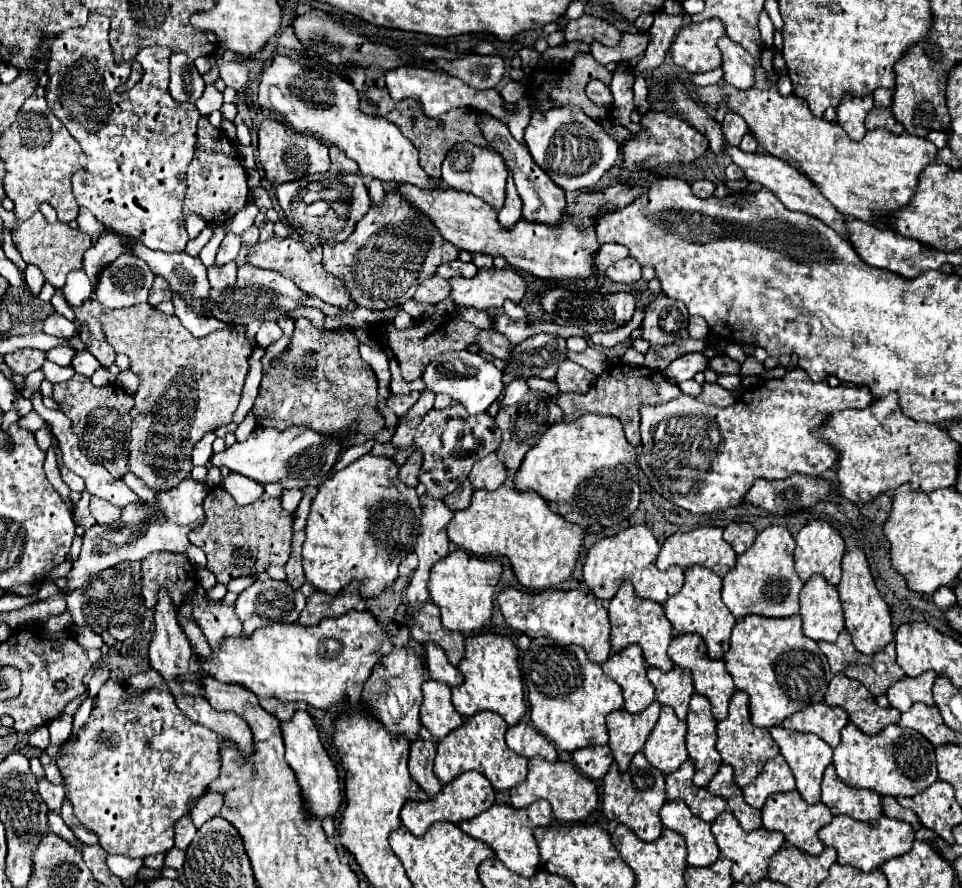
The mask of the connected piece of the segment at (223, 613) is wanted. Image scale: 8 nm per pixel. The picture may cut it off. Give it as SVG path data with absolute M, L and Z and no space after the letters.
M199 601L193 609L193 621L207 637L209 645L219 645L225 637L241 635L241 621L235 617L235 605Z

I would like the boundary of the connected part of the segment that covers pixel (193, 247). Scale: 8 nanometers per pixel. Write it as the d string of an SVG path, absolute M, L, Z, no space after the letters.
M208 225L195 239L191 239L187 243L187 249L185 249L185 251L187 251L189 255L199 255L199 251L201 251L209 241L211 235L213 235L213 228Z

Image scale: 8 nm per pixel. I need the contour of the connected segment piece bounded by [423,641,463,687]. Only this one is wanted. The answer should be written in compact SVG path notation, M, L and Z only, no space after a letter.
M423 643L425 647L425 665L429 671L429 677L435 681L441 681L449 687L461 685L463 683L463 675L459 673L459 669L455 665L451 665L443 653L443 649L439 649L435 643Z

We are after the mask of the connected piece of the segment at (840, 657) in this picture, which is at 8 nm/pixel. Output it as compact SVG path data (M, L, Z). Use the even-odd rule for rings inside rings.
M843 631L843 633L839 633L839 637L837 637L835 643L825 643L825 641L821 641L821 643L819 643L819 649L825 653L833 675L845 673L849 679L855 679L855 681L859 681L861 685L865 685L873 697L883 695L885 689L889 689L889 685L893 685L895 681L899 681L899 679L905 677L903 669L901 669L901 667L897 665L897 661L895 661L895 645L893 645L893 643L889 643L883 651L879 651L879 653L875 653L875 655L871 655L871 657L865 657L863 653L859 653L859 651L853 647L851 637Z

